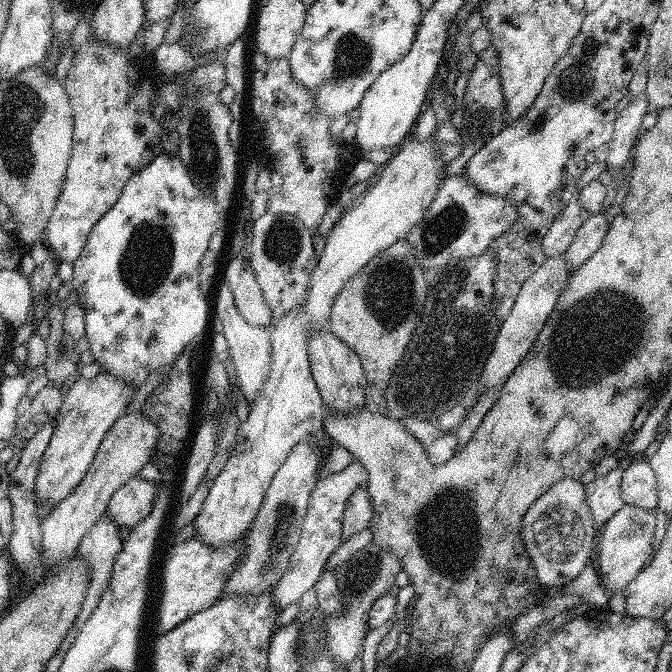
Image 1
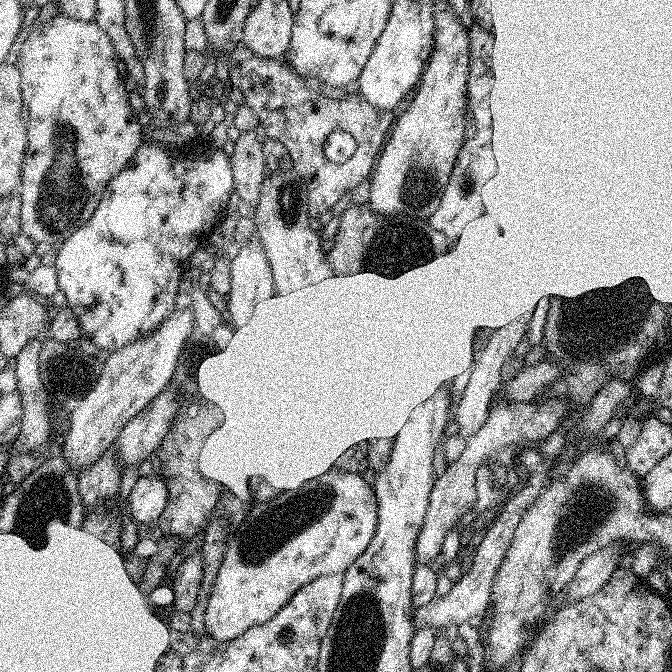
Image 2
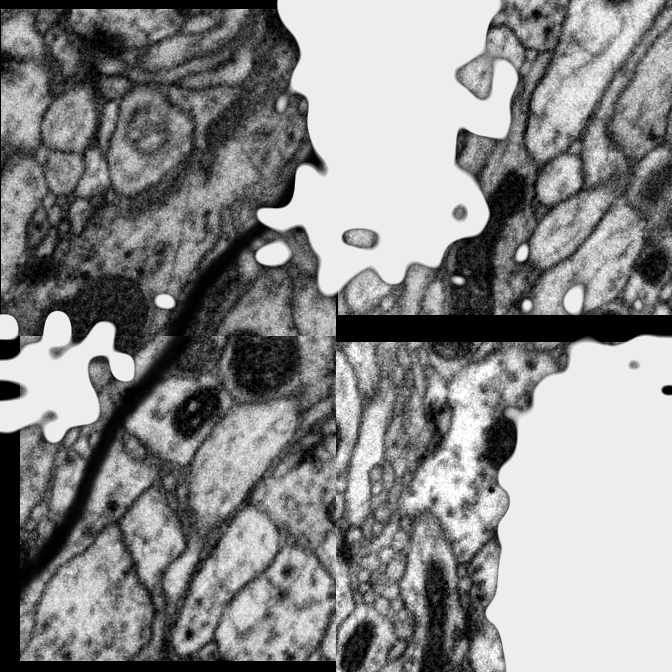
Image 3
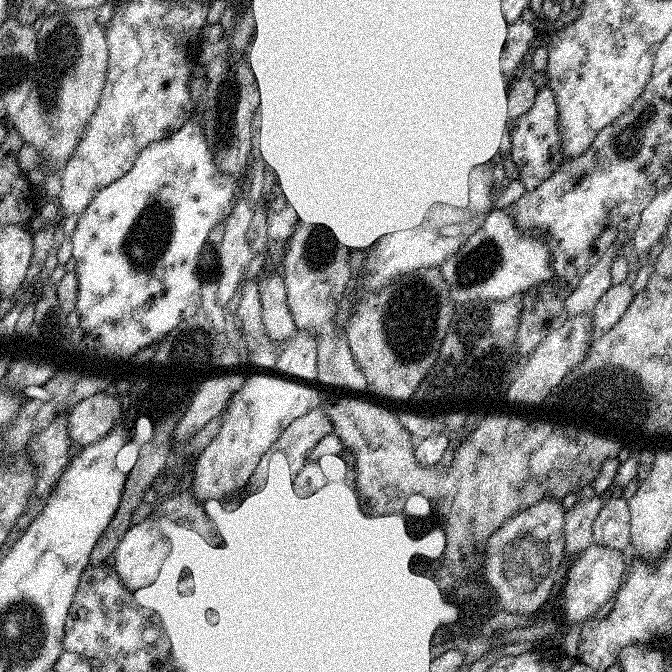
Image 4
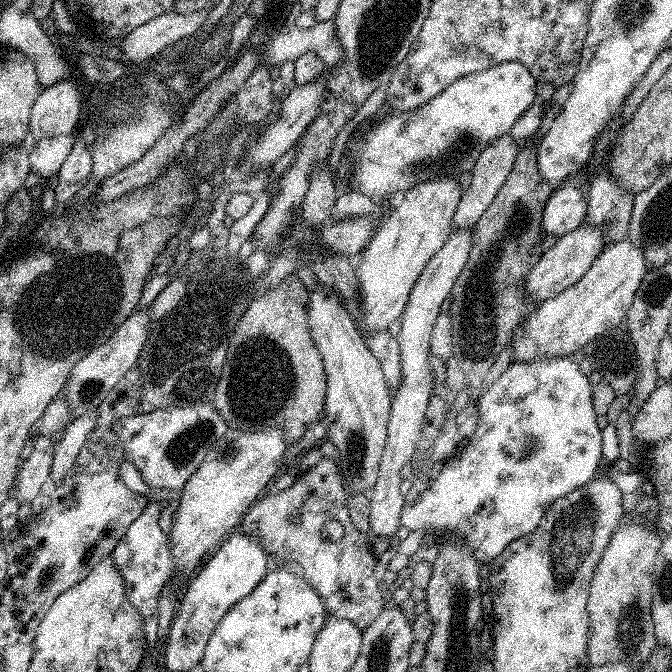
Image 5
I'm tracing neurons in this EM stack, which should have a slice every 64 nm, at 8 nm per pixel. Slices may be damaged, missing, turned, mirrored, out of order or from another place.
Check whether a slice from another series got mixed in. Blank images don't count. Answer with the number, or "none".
none

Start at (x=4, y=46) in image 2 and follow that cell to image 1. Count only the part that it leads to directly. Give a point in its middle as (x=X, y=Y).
(x=22, y=43)

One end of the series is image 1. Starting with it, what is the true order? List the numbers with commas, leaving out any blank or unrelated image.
1, 4, 3, 5, 2

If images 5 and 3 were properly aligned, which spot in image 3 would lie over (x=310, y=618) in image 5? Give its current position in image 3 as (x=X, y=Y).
(x=322, y=601)

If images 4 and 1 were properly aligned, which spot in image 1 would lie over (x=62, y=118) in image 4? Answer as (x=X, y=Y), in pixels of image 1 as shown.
(x=34, y=167)

